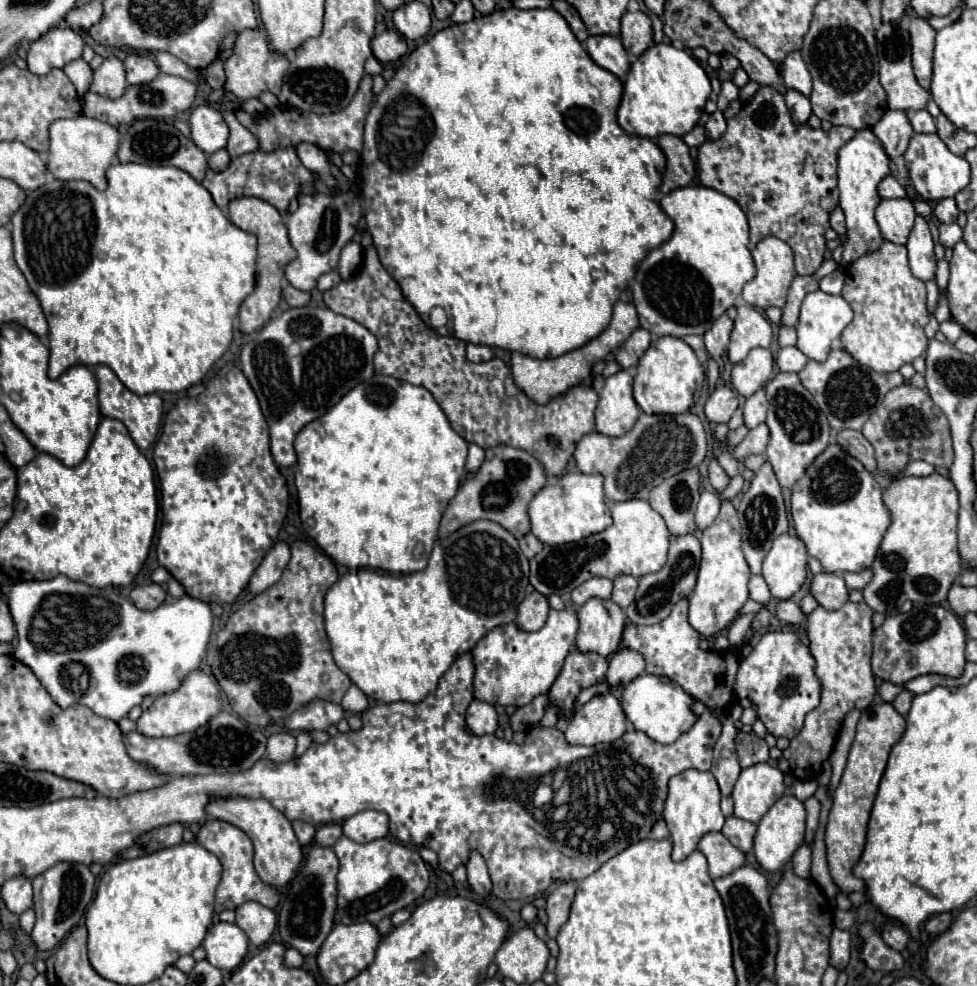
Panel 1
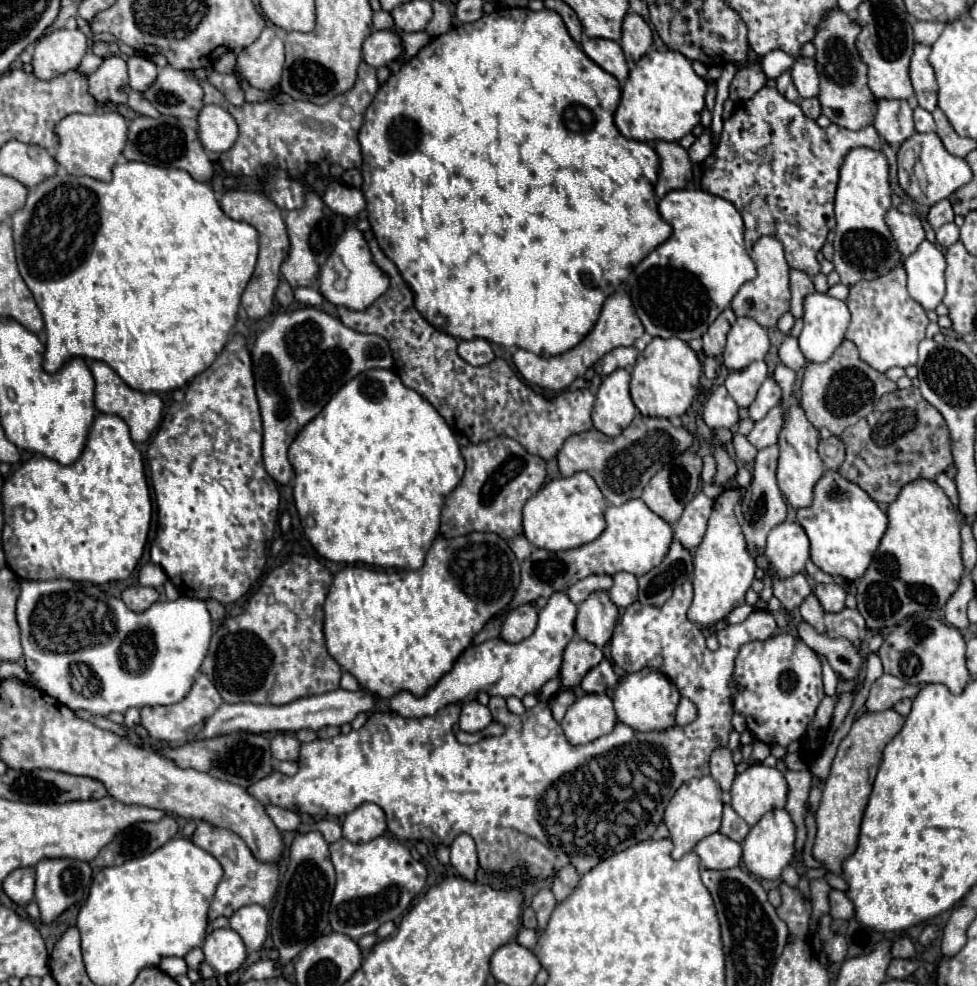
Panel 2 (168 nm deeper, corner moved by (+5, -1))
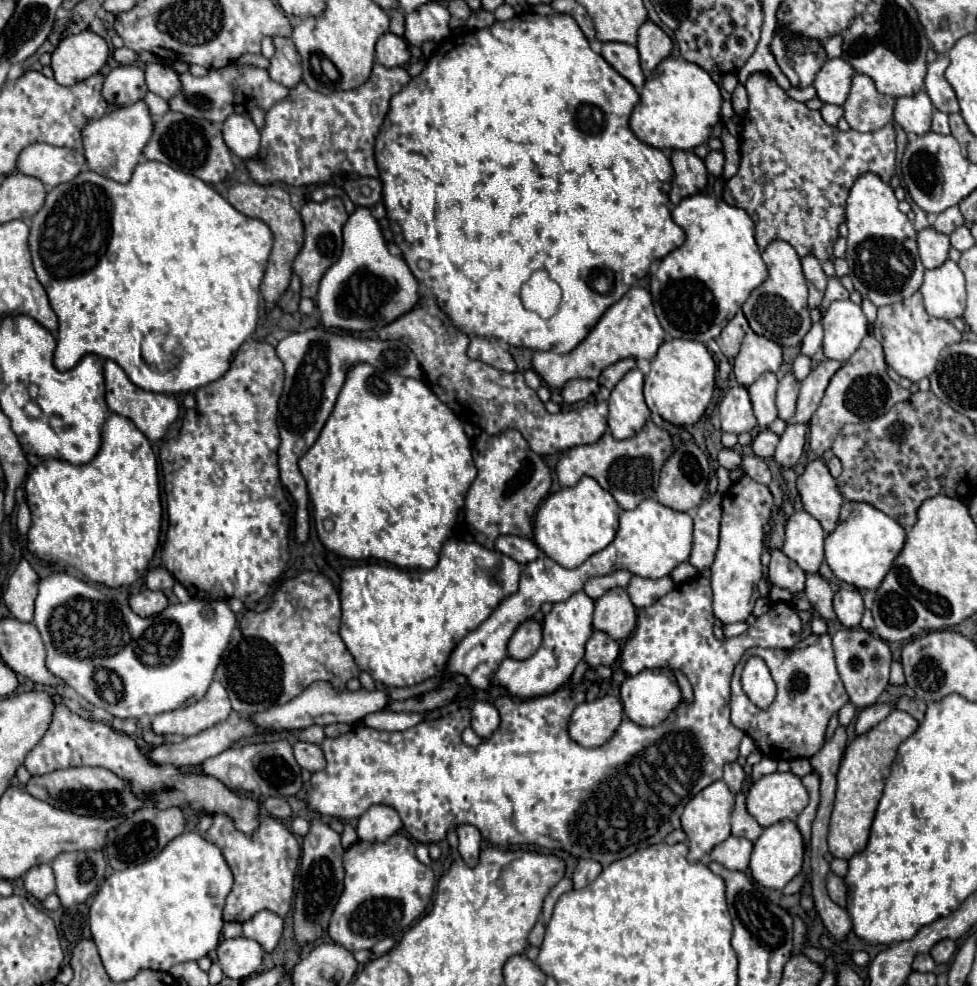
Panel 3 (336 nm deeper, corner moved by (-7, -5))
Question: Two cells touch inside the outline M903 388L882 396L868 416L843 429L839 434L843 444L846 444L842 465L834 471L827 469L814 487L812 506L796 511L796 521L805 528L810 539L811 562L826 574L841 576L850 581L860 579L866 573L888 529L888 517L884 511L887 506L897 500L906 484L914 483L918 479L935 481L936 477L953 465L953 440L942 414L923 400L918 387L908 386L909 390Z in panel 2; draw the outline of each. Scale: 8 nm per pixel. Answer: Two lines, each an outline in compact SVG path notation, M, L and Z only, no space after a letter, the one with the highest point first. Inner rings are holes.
M908 386L909 390L903 388L882 396L868 416L861 418L853 426L843 429L839 434L843 444L846 444L846 455L842 465L837 469L838 475L862 488L862 491L866 492L866 495L883 510L897 500L906 484L914 483L918 479L935 481L935 478L945 473L954 462L953 440L942 414L932 404L923 400L918 387Z
M827 469L814 487L812 506L796 511L796 521L810 539L811 562L832 576L857 581L866 573L882 537L888 529L888 517L880 505L862 488Z

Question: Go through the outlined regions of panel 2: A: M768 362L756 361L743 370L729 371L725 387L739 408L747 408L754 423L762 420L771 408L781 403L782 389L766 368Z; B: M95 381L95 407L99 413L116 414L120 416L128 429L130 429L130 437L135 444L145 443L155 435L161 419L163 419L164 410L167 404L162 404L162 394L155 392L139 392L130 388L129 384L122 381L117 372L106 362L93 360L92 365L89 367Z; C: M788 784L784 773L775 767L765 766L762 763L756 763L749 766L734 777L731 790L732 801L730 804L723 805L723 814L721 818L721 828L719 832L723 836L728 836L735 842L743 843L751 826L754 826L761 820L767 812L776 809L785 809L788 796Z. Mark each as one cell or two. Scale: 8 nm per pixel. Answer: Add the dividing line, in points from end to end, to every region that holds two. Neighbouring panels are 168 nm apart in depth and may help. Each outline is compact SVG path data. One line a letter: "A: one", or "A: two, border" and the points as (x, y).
A: two, border (770, 372), (757, 389), (753, 402), (747, 409)
B: one
C: two, border (730, 803), (731, 807), (750, 827)

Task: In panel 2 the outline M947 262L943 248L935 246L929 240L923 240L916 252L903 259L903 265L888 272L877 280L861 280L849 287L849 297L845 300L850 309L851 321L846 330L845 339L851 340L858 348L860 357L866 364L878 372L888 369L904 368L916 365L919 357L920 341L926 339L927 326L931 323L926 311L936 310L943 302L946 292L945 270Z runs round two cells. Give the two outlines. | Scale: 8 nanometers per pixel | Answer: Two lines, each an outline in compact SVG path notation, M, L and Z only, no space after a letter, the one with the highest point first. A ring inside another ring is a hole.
M923 240L916 252L903 259L907 274L907 290L924 310L936 310L946 292L947 262L943 248Z
M903 265L877 280L861 280L849 287L849 297L845 302L851 315L845 339L854 343L866 364L883 373L896 366L906 369L916 365L920 341L926 339L927 326L931 322L926 316L927 310L908 293L907 274Z

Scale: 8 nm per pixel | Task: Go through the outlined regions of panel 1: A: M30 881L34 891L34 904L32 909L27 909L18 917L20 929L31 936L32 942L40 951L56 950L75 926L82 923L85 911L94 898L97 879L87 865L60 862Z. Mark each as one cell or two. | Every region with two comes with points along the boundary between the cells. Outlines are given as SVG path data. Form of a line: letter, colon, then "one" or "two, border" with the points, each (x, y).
A: two, border (31, 910), (34, 912), (35, 919), (30, 934)

